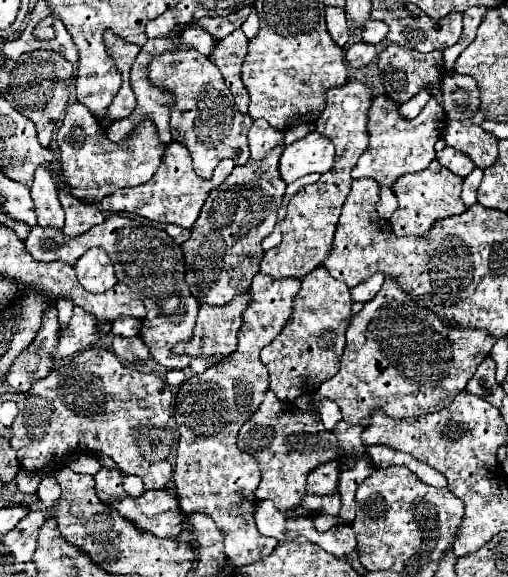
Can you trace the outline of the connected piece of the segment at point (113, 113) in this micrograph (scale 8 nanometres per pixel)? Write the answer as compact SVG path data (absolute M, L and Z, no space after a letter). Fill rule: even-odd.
M122 78L122 86L120 86L118 94L114 96L112 104L108 106L106 118L104 118L104 122L100 122L100 126L102 128L108 128L112 122L116 122L120 118L126 118L134 110L134 106L136 106L134 92L132 92L132 88L128 84L128 78Z

